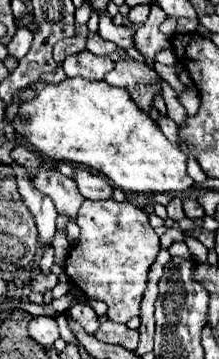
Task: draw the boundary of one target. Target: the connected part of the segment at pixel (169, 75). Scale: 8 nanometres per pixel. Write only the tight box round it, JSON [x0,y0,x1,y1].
[153,63,185,93]

